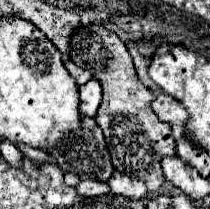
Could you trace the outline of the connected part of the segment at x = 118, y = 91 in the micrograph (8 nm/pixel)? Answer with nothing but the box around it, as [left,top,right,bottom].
[69,24,175,192]

